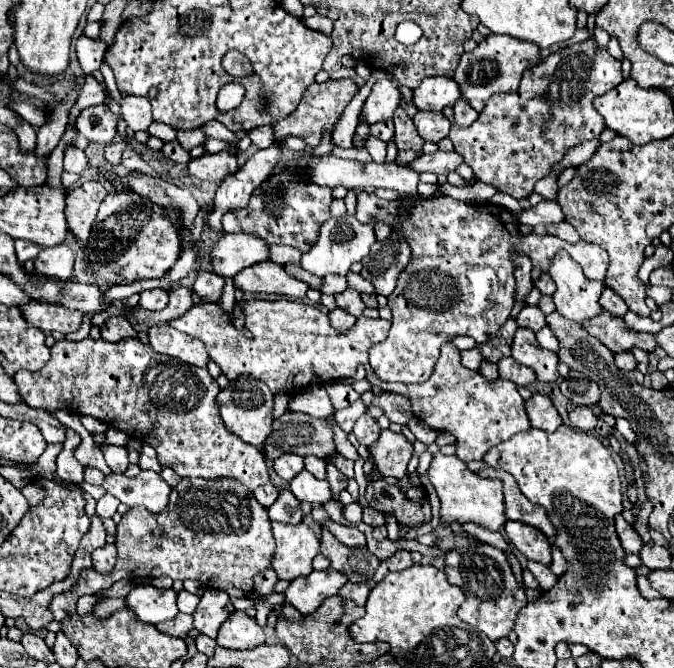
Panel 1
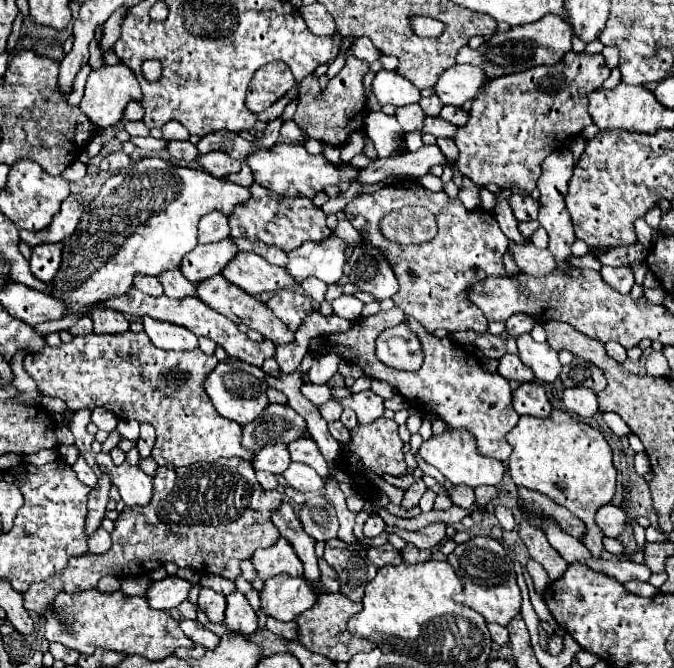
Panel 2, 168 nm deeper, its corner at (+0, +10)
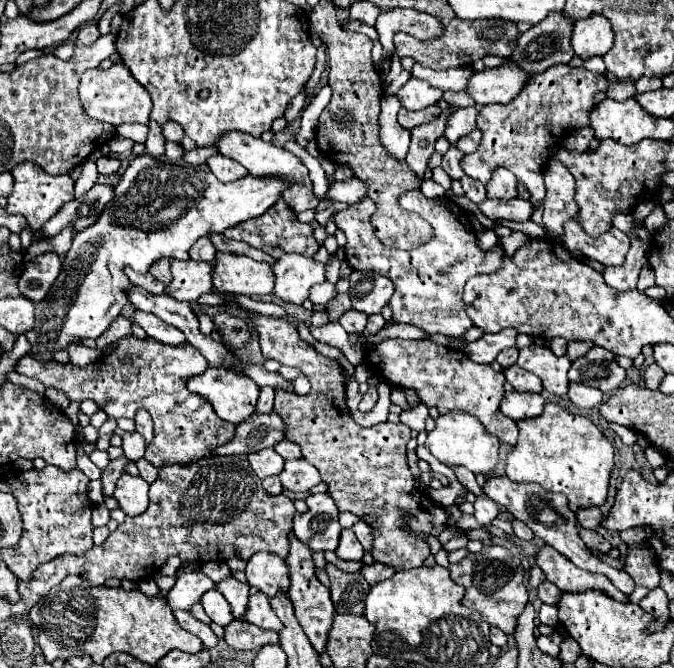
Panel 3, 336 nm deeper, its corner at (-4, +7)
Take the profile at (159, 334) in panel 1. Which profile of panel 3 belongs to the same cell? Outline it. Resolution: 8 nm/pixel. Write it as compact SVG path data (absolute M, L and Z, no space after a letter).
M134 311L134 323L140 325L148 337L164 343L164 345L182 345L186 343L184 335L176 329L176 327L170 327L168 323L162 323L162 319L158 319L156 315L150 315L150 313L144 313L144 311Z

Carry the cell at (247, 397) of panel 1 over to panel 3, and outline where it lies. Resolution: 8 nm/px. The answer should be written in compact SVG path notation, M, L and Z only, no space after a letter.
M208 367L202 375L194 375L186 381L186 387L190 393L196 393L200 397L206 397L206 401L212 405L212 409L216 411L216 415L228 423L240 423L246 417L250 417L254 413L254 405L256 399L260 395L260 387L246 375L236 375L224 369L214 369Z

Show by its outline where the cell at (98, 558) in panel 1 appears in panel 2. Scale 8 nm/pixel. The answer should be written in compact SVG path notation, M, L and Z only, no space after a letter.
M98 528L94 536L88 538L88 552L92 554L104 554L110 550L110 546L112 546L112 538L104 528Z

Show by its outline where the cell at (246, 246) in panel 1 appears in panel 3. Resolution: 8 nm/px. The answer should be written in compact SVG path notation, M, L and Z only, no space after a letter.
M172 261L172 281L164 287L164 293L178 301L194 303L202 293L212 289L212 263Z

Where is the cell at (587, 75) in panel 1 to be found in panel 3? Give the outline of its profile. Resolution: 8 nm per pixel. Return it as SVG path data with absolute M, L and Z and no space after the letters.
M568 65L548 67L544 73L532 75L524 91L506 105L484 105L478 115L478 129L482 131L482 141L476 153L464 155L462 169L468 177L486 183L496 167L510 169L516 179L528 187L530 201L534 209L542 205L546 195L544 169L550 161L548 147L560 145L562 139L574 127L590 125L590 109L594 95L608 89L608 81L600 73L586 71L584 67L572 69Z

